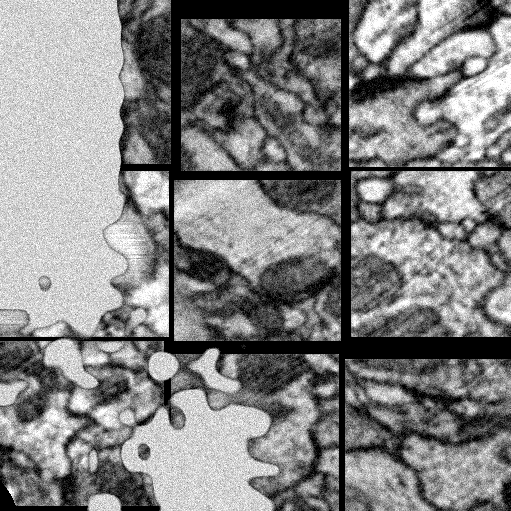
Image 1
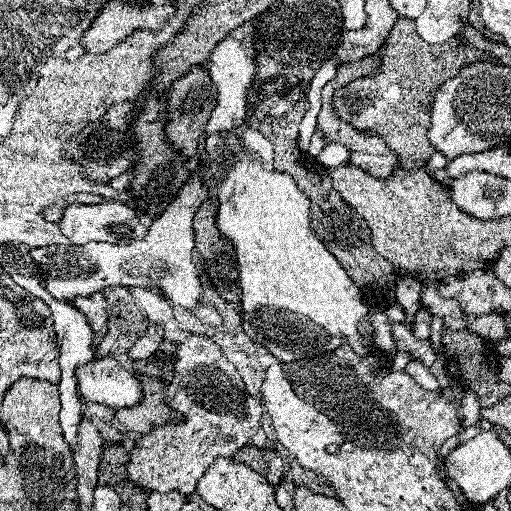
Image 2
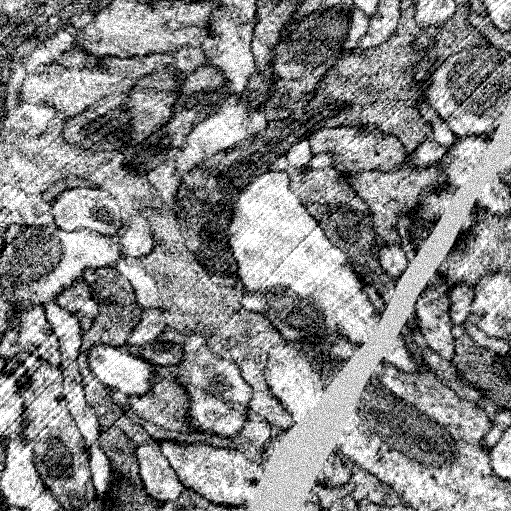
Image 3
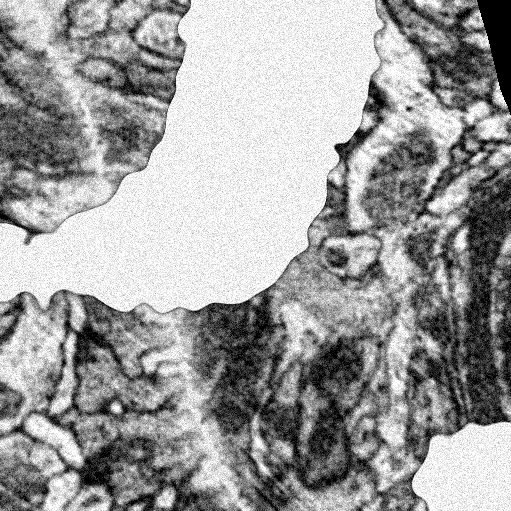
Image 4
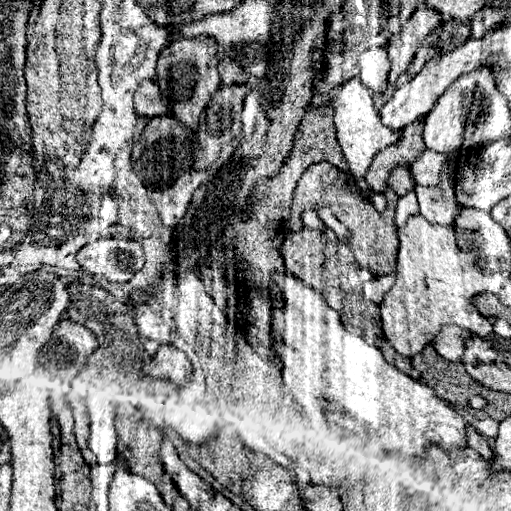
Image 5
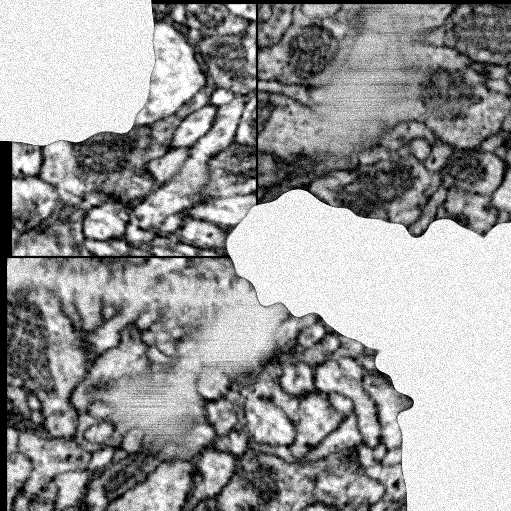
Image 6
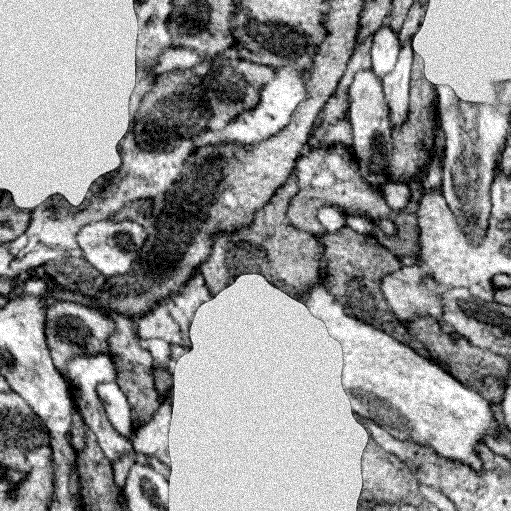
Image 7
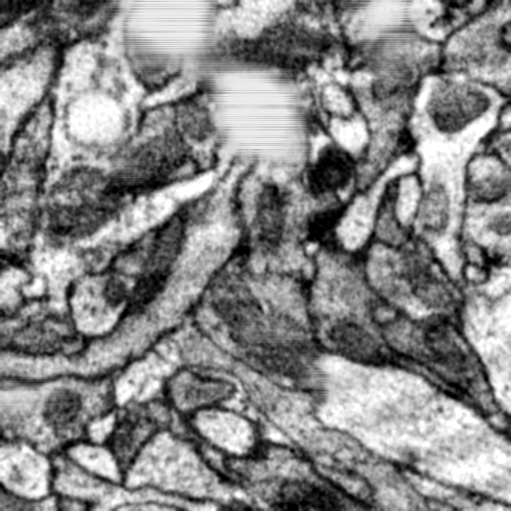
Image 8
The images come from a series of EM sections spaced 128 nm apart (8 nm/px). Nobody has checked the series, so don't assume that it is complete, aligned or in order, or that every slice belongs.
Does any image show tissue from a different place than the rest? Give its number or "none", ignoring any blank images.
6

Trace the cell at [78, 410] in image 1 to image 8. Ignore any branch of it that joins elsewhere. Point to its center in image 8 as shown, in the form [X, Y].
[232, 433]

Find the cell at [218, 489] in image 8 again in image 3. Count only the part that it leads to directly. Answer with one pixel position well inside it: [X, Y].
[221, 476]

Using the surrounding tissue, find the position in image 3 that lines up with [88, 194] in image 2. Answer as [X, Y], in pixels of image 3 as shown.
[68, 176]

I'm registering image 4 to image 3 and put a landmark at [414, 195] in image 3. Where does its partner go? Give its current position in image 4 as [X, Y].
[62, 354]

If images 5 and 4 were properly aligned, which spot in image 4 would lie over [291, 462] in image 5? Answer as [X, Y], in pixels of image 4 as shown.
[134, 109]

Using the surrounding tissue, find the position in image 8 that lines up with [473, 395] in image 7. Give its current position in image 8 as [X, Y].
[462, 404]

